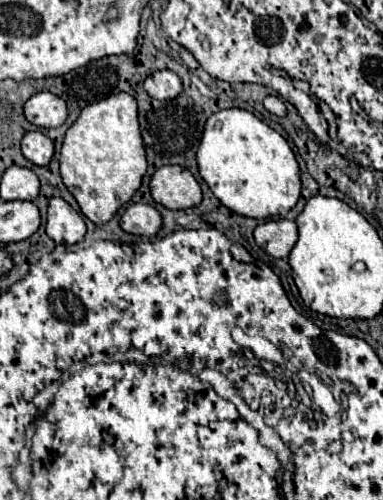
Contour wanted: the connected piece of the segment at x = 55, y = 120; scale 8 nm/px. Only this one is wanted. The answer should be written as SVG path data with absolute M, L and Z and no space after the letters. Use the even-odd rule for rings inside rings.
M41 91L25 103L25 117L37 127L59 127L67 119L67 103L49 91Z

